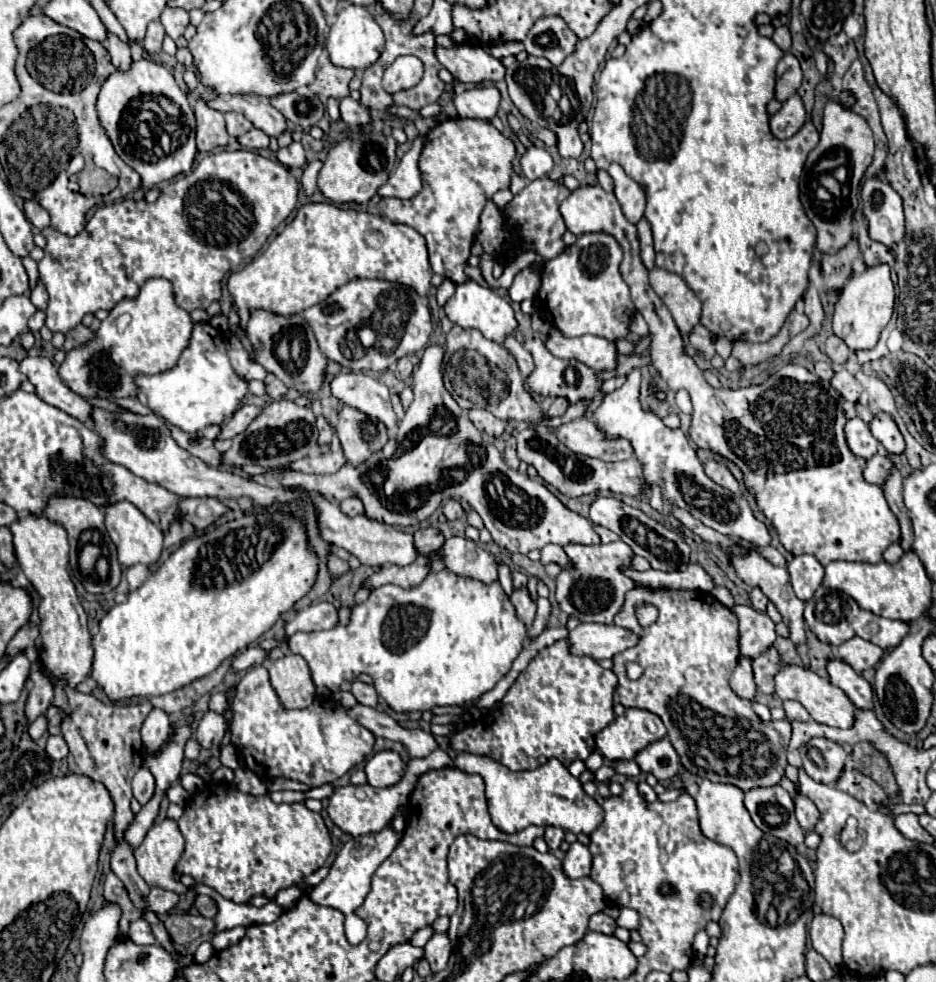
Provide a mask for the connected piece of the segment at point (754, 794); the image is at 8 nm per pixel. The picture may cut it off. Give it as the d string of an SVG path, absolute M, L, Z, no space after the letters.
M782 786L748 790L744 806L762 832L792 846L804 844L804 832L794 816L794 800Z

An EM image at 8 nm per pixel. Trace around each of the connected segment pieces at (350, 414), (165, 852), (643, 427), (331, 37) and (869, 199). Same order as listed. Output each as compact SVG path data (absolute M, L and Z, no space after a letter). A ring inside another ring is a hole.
M344 406L338 412L338 424L334 426L348 464L358 466L372 456L372 438L376 436L376 424L360 410Z
M162 820L154 824L144 842L134 848L134 856L138 862L138 872L146 880L148 886L158 886L164 890L172 890L184 894L188 888L174 880L174 866L184 852L184 836L178 828L176 820Z
M634 368L622 388L604 396L600 408L594 414L598 426L610 436L622 436L632 442L638 460L644 464L646 482L650 486L660 484L662 494L668 496L674 506L690 510L694 518L698 518L702 524L722 534L750 540L753 545L760 547L770 545L772 536L768 532L768 526L754 516L746 498L736 496L730 490L714 484L706 476L702 462L696 458L696 452L692 450L682 430L670 430L662 424L662 420L656 414L648 414L642 410L638 402L638 390L640 390L640 368Z
M348 4L338 12L336 22L332 24L330 32L328 32L328 40L326 40L326 50L330 54L330 62L334 66L342 66L342 68L368 68L370 64L374 64L380 56L384 48L384 36L380 26L376 24L374 16L364 8L364 6L356 6L356 4Z
M868 178L862 186L862 202L870 238L886 246L898 244L904 238L902 198L898 192L880 178Z

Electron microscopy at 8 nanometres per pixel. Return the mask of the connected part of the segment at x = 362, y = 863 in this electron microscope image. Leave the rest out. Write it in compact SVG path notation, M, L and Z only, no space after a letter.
M390 826L384 828L378 834L366 834L364 838L352 838L352 840L348 840L342 846L340 854L336 856L336 860L332 862L328 876L320 884L316 884L310 892L304 894L314 904L336 908L336 910L340 910L345 915L345 933L350 944L359 944L366 938L367 925L365 923L365 929L356 929L362 923L361 920L356 920L357 918L355 917L357 916L354 915L354 912L356 912L356 908L362 906L364 898L370 892L370 878L372 878L374 870L392 854L392 850L398 846L398 842L400 842L400 834L394 832Z

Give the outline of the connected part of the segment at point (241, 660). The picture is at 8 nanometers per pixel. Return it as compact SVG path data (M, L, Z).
M248 646L242 654L238 654L232 662L234 670L248 670L252 666L260 666L268 660L268 652L262 650L260 646Z

